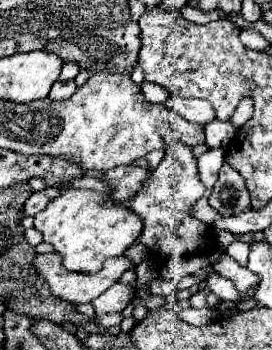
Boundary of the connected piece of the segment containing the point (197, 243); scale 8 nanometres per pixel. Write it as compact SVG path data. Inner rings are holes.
M183 142L173 144L173 146L165 152L165 160L163 160L155 170L151 170L151 174L149 174L145 186L129 200L129 208L131 208L137 216L141 216L141 220L143 220L143 232L141 232L141 236L139 236L139 242L141 242L145 248L149 248L149 252L163 254L165 258L169 258L169 256L189 256L189 252L207 250L207 246L209 246L209 242L211 242L211 236L207 234L207 232L209 232L209 224L197 220L197 218L191 214L193 204L203 196L203 192L205 192L205 186L203 186L201 180L199 180L197 160L193 158L191 148L185 146Z

